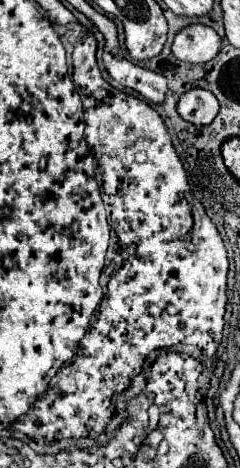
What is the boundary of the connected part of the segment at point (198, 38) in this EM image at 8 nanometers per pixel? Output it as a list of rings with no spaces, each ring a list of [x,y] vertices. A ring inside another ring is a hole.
[[[189,24],[181,28],[171,44],[173,56],[191,64],[205,64],[219,50],[221,50],[221,38],[211,26],[205,24]]]

